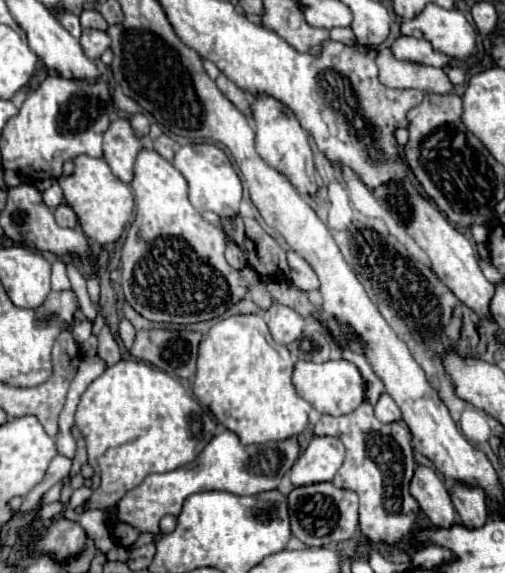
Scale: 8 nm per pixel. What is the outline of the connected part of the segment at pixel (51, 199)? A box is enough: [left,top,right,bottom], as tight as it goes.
[42,184,64,210]

